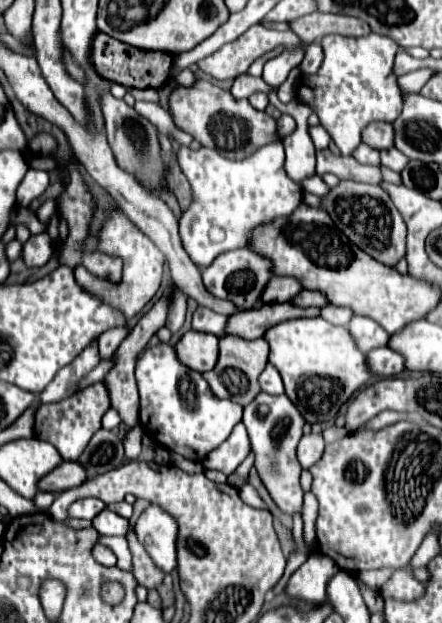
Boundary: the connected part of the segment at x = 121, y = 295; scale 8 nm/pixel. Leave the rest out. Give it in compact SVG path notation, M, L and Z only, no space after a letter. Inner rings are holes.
M115 210L111 212L105 228L99 234L99 250L111 256L121 256L123 258L123 280L119 284L111 284L107 280L95 278L93 274L89 274L83 266L77 266L75 272L75 280L79 282L79 286L83 286L83 290L87 290L89 294L99 294L105 298L107 306L115 306L115 310L123 310L123 316L129 320L131 316L135 316L137 312L141 312L141 308L155 296L155 292L159 290L161 284L161 274L163 274L163 264L165 264L165 256L163 252L135 226L129 222L129 218L121 212Z

